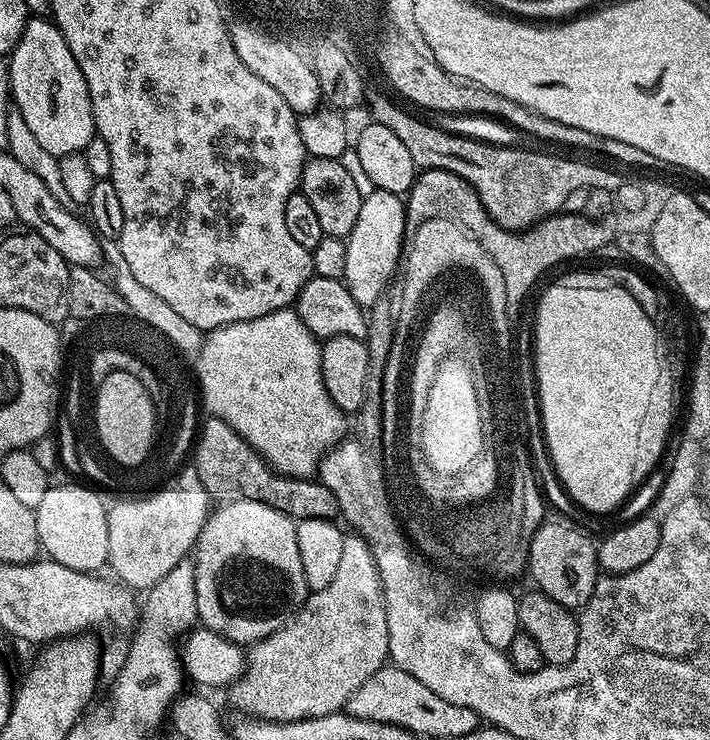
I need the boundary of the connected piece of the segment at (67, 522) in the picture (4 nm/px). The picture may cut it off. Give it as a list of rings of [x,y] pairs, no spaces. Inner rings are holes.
[[[53,483],[34,510],[43,555],[62,566],[70,566],[70,570],[99,573],[103,569],[100,567],[108,564],[110,554],[108,509],[98,493],[80,484]]]

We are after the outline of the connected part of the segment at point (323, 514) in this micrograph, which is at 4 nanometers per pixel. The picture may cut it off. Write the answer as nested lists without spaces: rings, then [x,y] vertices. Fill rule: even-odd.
[[[209,415],[207,419],[198,428],[199,436],[194,444],[194,467],[209,497],[216,499],[217,496],[220,502],[262,502],[266,506],[274,506],[274,510],[285,512],[297,522],[310,518],[335,521],[340,516],[334,490],[321,484],[319,479],[282,475],[266,463],[227,421],[214,415]]]

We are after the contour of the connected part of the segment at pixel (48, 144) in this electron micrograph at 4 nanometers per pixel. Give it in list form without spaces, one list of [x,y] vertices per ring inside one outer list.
[[[43,15],[29,18],[22,30],[22,38],[18,38],[18,46],[14,46],[10,53],[7,66],[11,103],[22,114],[22,118],[26,118],[26,126],[30,126],[34,139],[58,158],[83,152],[84,147],[96,135],[96,123],[92,117],[92,103],[86,78],[78,62],[74,62],[74,54],[70,54],[70,46],[66,46],[66,38],[62,38],[59,26]]]

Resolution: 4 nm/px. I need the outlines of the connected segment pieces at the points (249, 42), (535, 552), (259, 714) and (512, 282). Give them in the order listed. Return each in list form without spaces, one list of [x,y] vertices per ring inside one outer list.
[[[236,27],[232,45],[238,58],[246,62],[246,70],[258,74],[262,82],[274,86],[274,90],[282,94],[282,98],[292,107],[293,112],[311,114],[321,107],[322,95],[318,78],[315,77],[314,70],[304,61],[299,48],[288,44],[279,35],[260,35],[260,32],[253,31],[250,27]]]
[[[549,519],[540,525],[530,542],[527,571],[536,579],[535,587],[554,602],[573,610],[583,609],[592,596],[598,579],[598,548],[584,532],[579,532],[572,522]]]
[[[346,538],[334,582],[312,592],[292,619],[247,649],[244,673],[227,689],[228,700],[240,714],[257,720],[294,722],[322,718],[341,711],[350,694],[354,694],[370,674],[385,667],[389,660],[386,602],[374,554],[365,540]]]
[[[429,168],[421,171],[416,181],[412,184],[411,192],[406,196],[404,210],[404,242],[410,242],[414,232],[420,228],[422,218],[430,218],[436,214],[446,214],[460,218],[466,222],[466,226],[474,228],[476,234],[482,238],[482,242],[490,248],[490,252],[498,258],[506,284],[508,284],[508,297],[515,302],[520,302],[524,295],[536,284],[536,279],[547,268],[560,264],[563,260],[572,260],[575,256],[588,256],[599,248],[604,248],[613,243],[618,233],[615,219],[591,220],[590,218],[575,212],[564,212],[561,216],[549,214],[539,224],[527,232],[508,232],[502,226],[498,226],[490,218],[485,201],[478,198],[478,194],[462,178],[458,178],[453,172]]]

